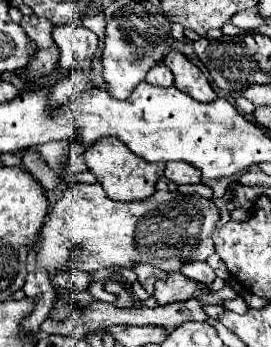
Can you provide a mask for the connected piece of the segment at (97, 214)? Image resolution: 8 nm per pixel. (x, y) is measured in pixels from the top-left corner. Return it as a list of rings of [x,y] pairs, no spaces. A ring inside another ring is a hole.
[[[75,182],[63,198],[53,206],[51,218],[41,228],[41,242],[39,242],[39,254],[37,264],[39,268],[45,268],[49,274],[55,274],[57,270],[67,268],[79,268],[85,272],[95,272],[99,268],[133,268],[139,262],[151,264],[155,268],[161,268],[165,272],[177,272],[183,264],[193,260],[207,260],[207,256],[213,254],[213,240],[211,234],[215,230],[215,224],[219,220],[219,208],[213,204],[213,200],[205,200],[199,196],[183,196],[179,192],[155,192],[143,202],[115,202],[111,200],[101,184],[81,184]],[[81,246],[91,252],[89,258],[77,260],[71,256],[71,252]]]

